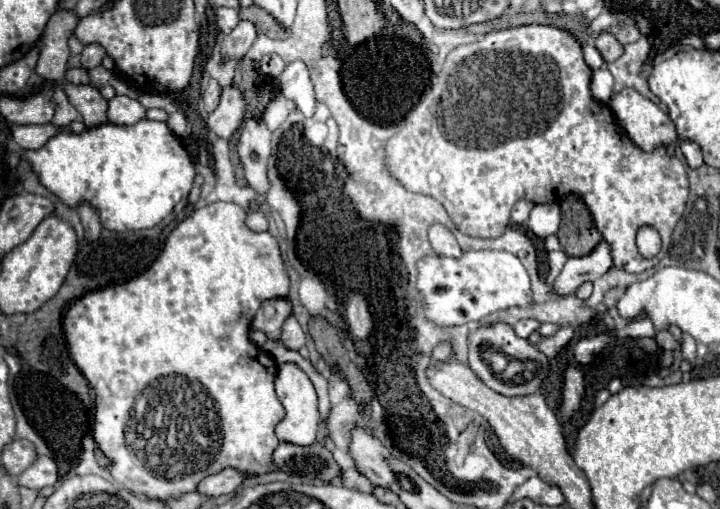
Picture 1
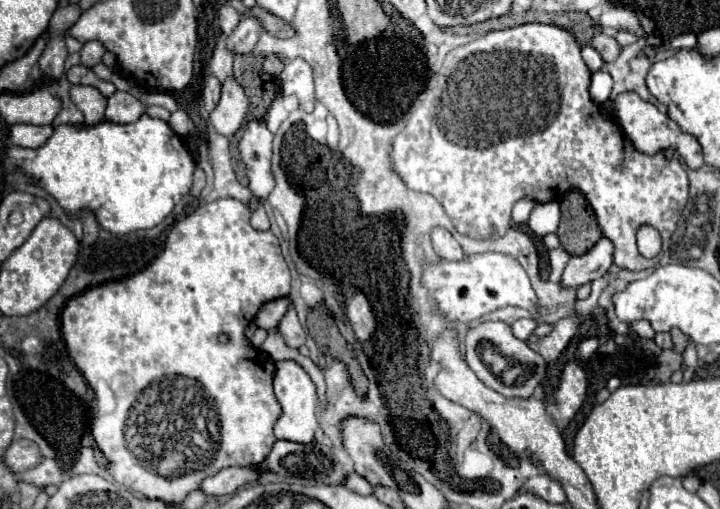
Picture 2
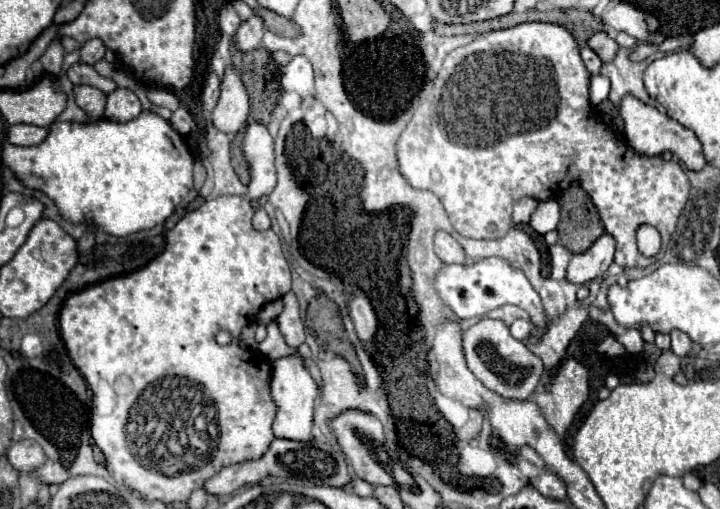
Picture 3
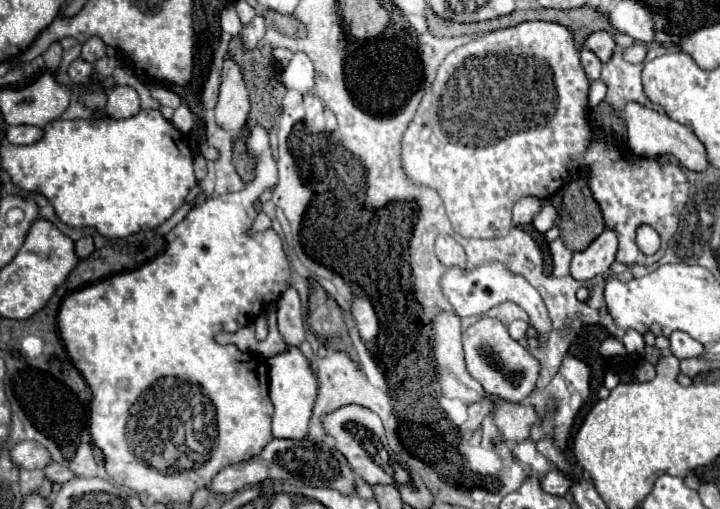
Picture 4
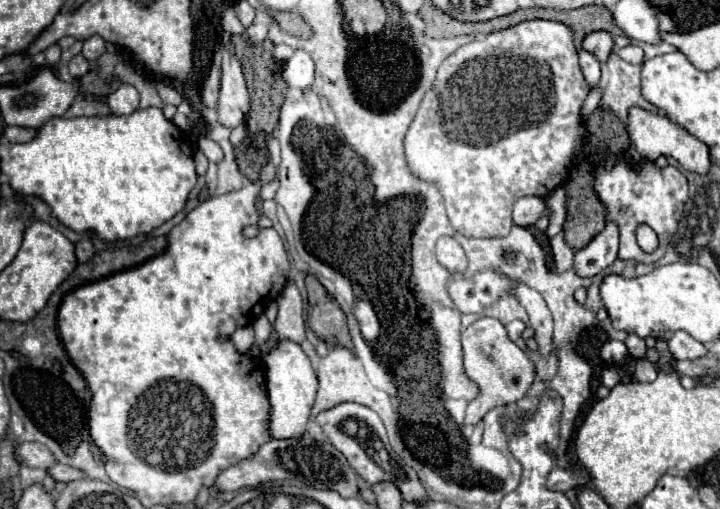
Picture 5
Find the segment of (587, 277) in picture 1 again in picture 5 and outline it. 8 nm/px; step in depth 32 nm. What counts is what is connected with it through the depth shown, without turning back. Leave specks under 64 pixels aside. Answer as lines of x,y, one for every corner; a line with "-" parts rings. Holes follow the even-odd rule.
612,220
606,224
606,228
592,238
588,246
582,250
576,250
574,256
574,270
580,276
596,276
610,268
610,264
618,258
618,228
612,224

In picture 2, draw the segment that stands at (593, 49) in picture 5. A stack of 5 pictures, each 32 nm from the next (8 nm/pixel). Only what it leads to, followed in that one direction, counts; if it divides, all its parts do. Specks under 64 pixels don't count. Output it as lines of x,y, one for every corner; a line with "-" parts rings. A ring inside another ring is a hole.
602,32
596,34
590,44
592,44
592,48
602,56
604,62
612,62
612,60
616,60
616,56
620,54
620,44
618,44
614,38
610,38
610,36
602,34

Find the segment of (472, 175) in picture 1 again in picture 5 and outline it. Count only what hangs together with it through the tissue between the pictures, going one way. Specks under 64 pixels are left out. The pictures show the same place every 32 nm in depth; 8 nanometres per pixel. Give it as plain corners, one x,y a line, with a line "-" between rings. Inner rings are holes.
528,20
528,22
520,22
512,28
492,32
482,40
474,40
474,42
458,48
452,56
448,56
444,60
432,88
426,92
426,96
418,108
418,114
406,134
404,148
406,148
406,160
410,166
410,172
422,180
436,182
440,186
440,192
444,194
444,200
446,200
448,218
450,218
454,230
458,230
464,236
472,236
472,238
506,236
510,232
510,228
514,226
512,224
512,206
518,198
528,196
528,194
546,196
556,186
566,182
566,178
568,178
566,172
570,172
570,168
574,166
574,158
582,152
582,142
586,136
586,128
580,122
580,108
582,108
590,88
588,88
586,80
582,80
582,78
584,76
578,66
578,50
574,44
572,30
566,24
552,22
552,20
-
644,160
636,168
626,166
626,162
618,162
612,170
600,170
600,166
598,166
594,190
606,206
606,218
618,222
618,226
620,226
620,254
618,254
618,258
636,260
636,262
644,262
644,264
660,260
668,248
672,234
678,230
678,220
680,220
680,216
684,212
684,204
688,200
686,176
674,166
666,166
664,170
656,170
654,162
650,162
650,160
-
640,224
648,224
658,234
660,246
654,252
644,252
636,244
636,228

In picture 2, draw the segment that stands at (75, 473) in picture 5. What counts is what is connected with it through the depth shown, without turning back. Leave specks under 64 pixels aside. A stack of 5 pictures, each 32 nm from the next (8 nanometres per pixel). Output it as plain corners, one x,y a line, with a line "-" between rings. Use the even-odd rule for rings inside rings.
44,458
38,466
34,466
28,472
24,472
22,478
26,482
36,484
36,486
50,486
50,484
60,484
66,478
66,474
58,466
58,462
54,462
52,458

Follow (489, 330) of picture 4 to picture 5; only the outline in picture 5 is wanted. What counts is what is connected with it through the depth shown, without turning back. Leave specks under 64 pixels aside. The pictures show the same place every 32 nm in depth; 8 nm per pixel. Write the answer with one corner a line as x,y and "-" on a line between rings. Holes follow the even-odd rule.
480,318
462,332
464,370
466,376
480,388
480,396
470,400
466,408
464,424
468,426
474,426
490,408
520,400
534,380
534,364
528,360
528,356
512,340
504,340
504,346
500,350
494,348
492,352
492,338
508,338
504,326
496,318

